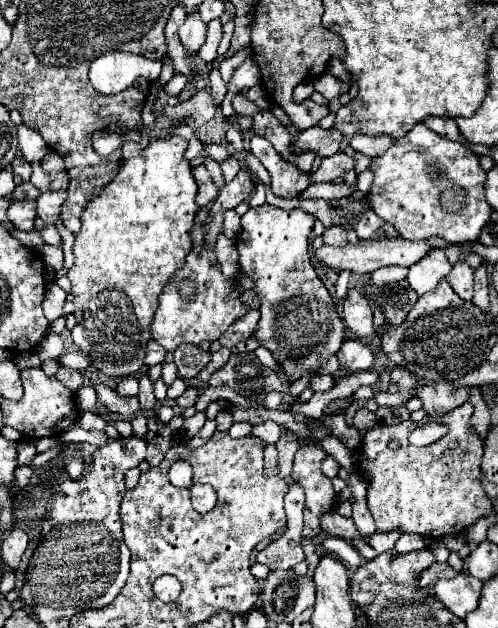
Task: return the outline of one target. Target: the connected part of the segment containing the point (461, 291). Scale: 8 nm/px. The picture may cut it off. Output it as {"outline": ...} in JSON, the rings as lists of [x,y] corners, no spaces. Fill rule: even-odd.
{"outline":[[[460,260],[460,262],[456,262],[456,264],[452,266],[452,272],[446,276],[446,280],[448,280],[450,286],[452,286],[452,290],[454,290],[462,300],[472,300],[472,284],[474,284],[472,272],[474,272],[474,270],[472,270],[464,260]]]}

